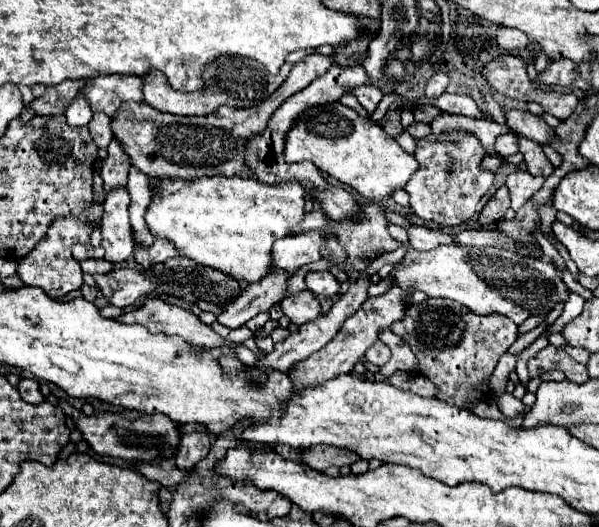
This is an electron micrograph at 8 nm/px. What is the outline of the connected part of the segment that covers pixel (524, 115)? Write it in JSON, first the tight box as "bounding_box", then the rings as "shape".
{"bounding_box":[502,107,552,145],"shape":[[[502,107],[504,115],[506,115],[506,125],[520,137],[526,139],[534,139],[540,145],[548,145],[550,137],[552,137],[552,127],[548,127],[542,119],[538,119],[536,115],[528,113],[528,111],[520,111],[520,109],[510,109],[510,107]]]}

